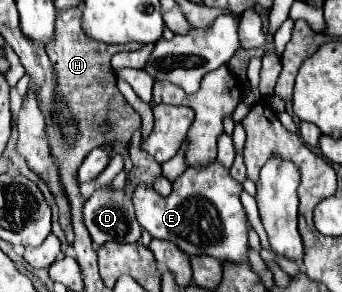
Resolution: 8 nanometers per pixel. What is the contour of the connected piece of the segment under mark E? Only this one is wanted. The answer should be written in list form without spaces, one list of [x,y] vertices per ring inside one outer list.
[[[218,163],[206,169],[186,169],[176,181],[168,197],[160,197],[154,189],[138,185],[134,191],[136,217],[142,229],[154,239],[170,241],[188,257],[208,255],[220,263],[248,263],[248,231],[252,229],[240,203],[242,185]]]

